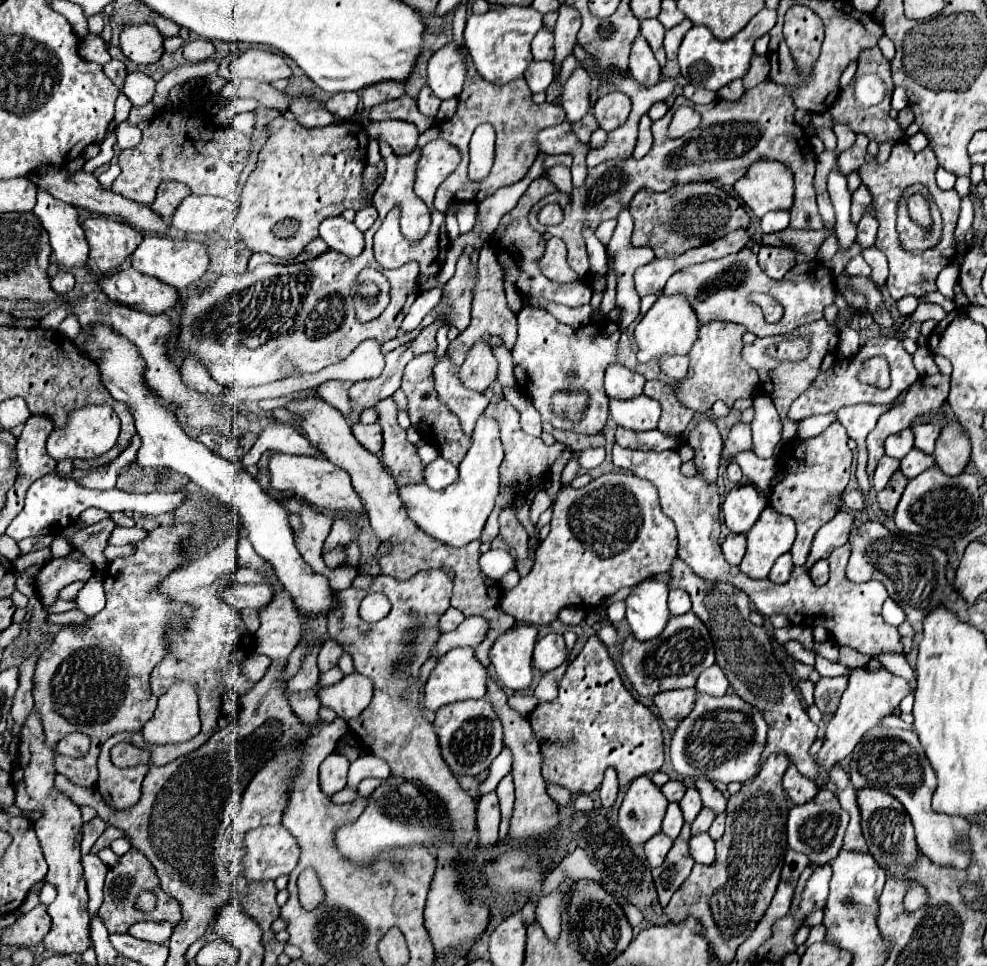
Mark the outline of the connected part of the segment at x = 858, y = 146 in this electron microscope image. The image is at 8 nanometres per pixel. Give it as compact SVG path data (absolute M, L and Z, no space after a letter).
M858 134L854 146L850 146L848 150L844 150L844 152L840 154L840 158L838 158L838 166L840 166L840 170L842 170L844 174L850 174L852 170L856 170L858 166L864 164L868 142L870 142L870 140L866 138L866 134Z

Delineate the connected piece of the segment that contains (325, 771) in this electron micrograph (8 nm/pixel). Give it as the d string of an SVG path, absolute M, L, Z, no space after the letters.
M330 754L320 764L320 790L326 796L334 796L338 790L346 786L346 772L348 772L348 758L342 754Z

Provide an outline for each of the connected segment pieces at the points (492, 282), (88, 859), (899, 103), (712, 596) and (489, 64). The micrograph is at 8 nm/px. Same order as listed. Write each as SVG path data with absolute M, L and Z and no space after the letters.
M484 242L482 248L480 248L480 260L478 260L478 280L476 280L476 286L474 286L474 300L472 300L472 322L470 326L460 332L460 336L456 340L450 342L448 346L448 358L452 358L452 362L456 366L460 366L466 358L466 352L470 350L470 346L474 342L480 340L480 336L484 332L490 332L490 334L498 334L502 336L506 348L512 350L514 342L516 342L516 314L508 308L508 302L506 302L506 294L504 294L504 284L502 284L502 278L504 278L504 272L502 272L502 266L498 264L498 258L496 258L496 252L492 248L492 242Z
M98 854L82 856L82 866L84 866L86 882L88 882L87 911L90 916L94 916L98 914L96 910L102 906L102 886L104 886L104 876L108 872L108 866L98 858Z
M895 87L891 98L891 107L900 111L907 107L909 104L908 97L902 87Z
M680 558L674 560L670 576L672 576L670 588L686 590L692 598L694 614L708 626L716 648L716 664L724 670L730 686L736 690L740 698L752 702L756 708L764 712L764 718L768 722L768 742L762 760L766 760L766 756L772 752L784 752L792 760L792 764L796 764L802 776L814 780L816 762L808 754L808 750L816 740L818 726L808 718L800 702L800 696L792 688L790 676L778 664L772 652L768 632L764 628L750 624L748 596L742 590L728 586L726 582L704 582L702 578L696 578L696 574L692 574L692 570L688 570L688 566L684 566Z
M492 6L484 14L468 16L464 28L464 46L470 50L482 78L488 78L488 82L504 84L512 78L520 78L532 62L530 42L540 28L542 14L536 12L532 6Z

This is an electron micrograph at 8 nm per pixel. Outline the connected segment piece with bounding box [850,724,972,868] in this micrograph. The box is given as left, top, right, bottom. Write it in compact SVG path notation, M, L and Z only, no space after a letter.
M882 724L874 726L872 730L868 730L864 734L864 738L856 744L852 756L850 756L850 780L854 784L854 788L878 788L884 790L888 794L892 794L894 798L898 798L902 802L902 806L906 808L914 832L916 832L916 842L922 854L926 854L932 862L936 864L950 864L954 868L966 868L970 862L970 846L962 840L968 836L968 820L960 818L960 816L948 816L948 814L940 814L932 810L932 794L936 790L936 774L924 754L924 748L918 742L918 736L910 730L898 730L898 728L886 728Z

